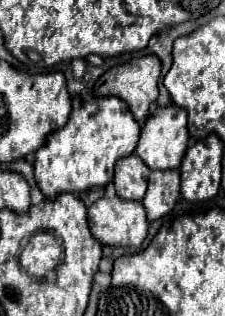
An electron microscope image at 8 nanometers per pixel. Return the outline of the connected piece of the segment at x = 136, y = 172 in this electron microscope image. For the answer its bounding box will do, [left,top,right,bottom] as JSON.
[114,155,150,201]

